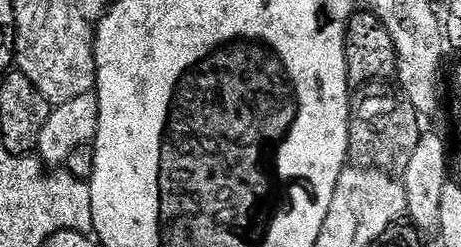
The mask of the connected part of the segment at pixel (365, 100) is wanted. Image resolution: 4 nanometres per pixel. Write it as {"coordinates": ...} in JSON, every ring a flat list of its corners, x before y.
{"coordinates":[[374,82,362,87,354,97,351,113,347,149,350,165,359,170,380,170,394,178,403,176,423,133,421,119,412,101,396,85]]}

